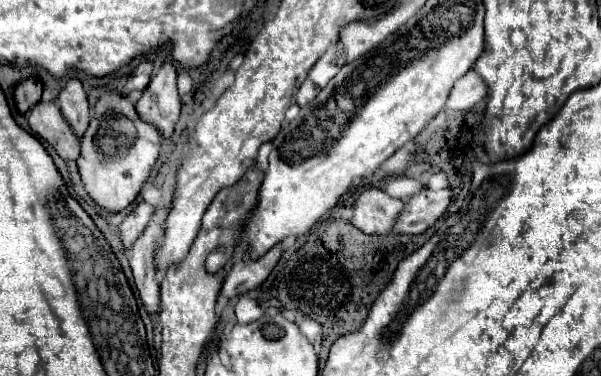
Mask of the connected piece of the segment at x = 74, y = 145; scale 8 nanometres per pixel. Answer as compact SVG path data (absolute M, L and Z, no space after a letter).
M38 102L26 114L30 130L44 138L62 160L76 160L80 154L80 140L74 136L74 130L64 120L58 104Z

